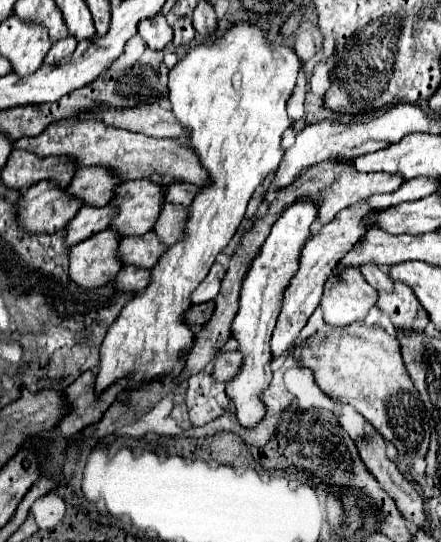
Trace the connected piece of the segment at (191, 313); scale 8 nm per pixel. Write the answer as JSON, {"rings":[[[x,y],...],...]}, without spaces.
{"rings":[[[213,301],[203,303],[203,305],[193,305],[193,307],[187,311],[185,319],[187,319],[187,323],[189,323],[191,327],[201,327],[201,325],[205,325],[205,323],[211,319],[213,311],[215,311],[215,303],[213,303]]]}

